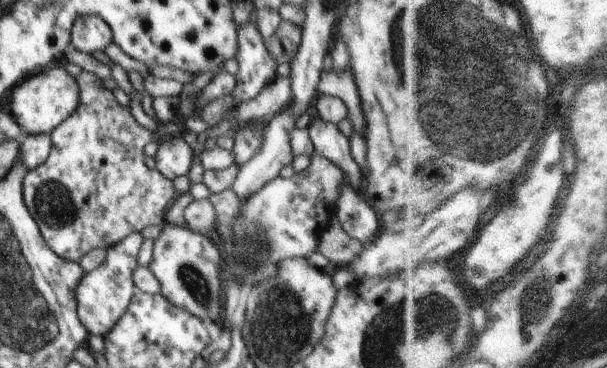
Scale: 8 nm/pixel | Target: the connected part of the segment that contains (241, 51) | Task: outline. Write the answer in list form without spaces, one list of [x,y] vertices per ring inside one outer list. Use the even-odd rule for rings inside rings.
[[[248,22],[237,25],[237,31],[236,61],[238,61],[238,71],[234,74],[236,87],[234,87],[232,94],[238,105],[254,99],[266,85],[275,80],[278,64],[266,49],[257,26]]]

